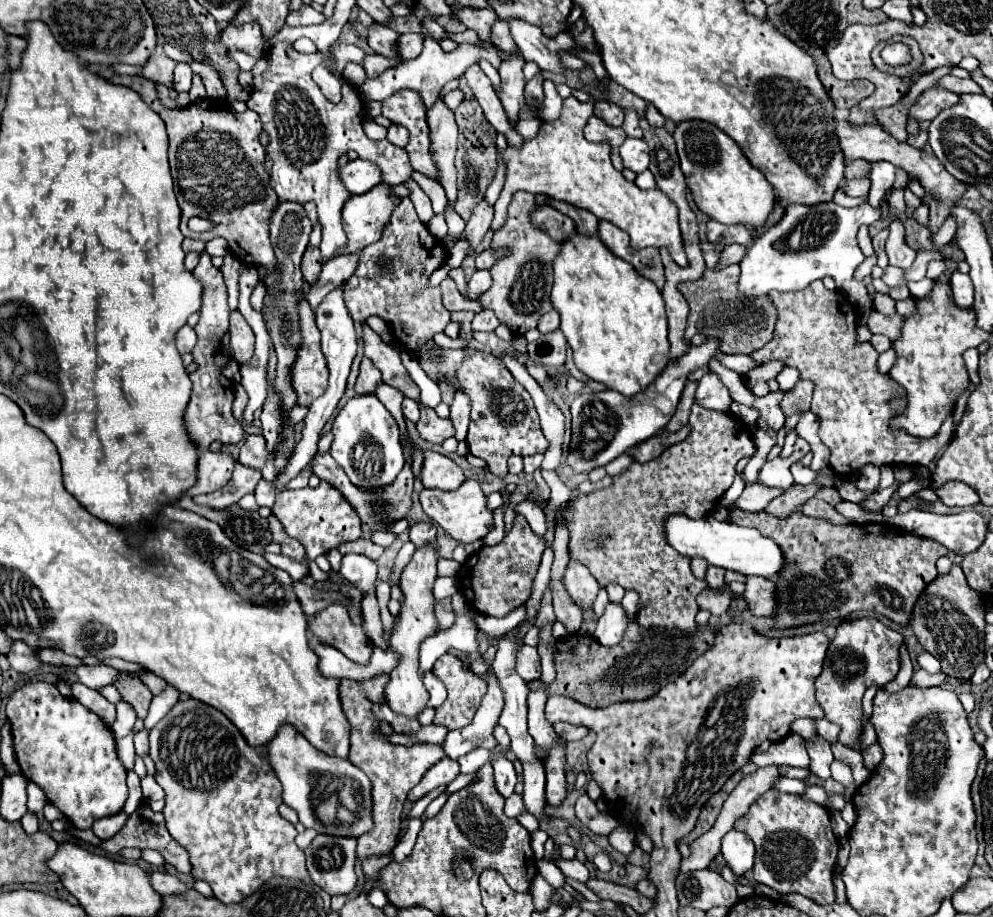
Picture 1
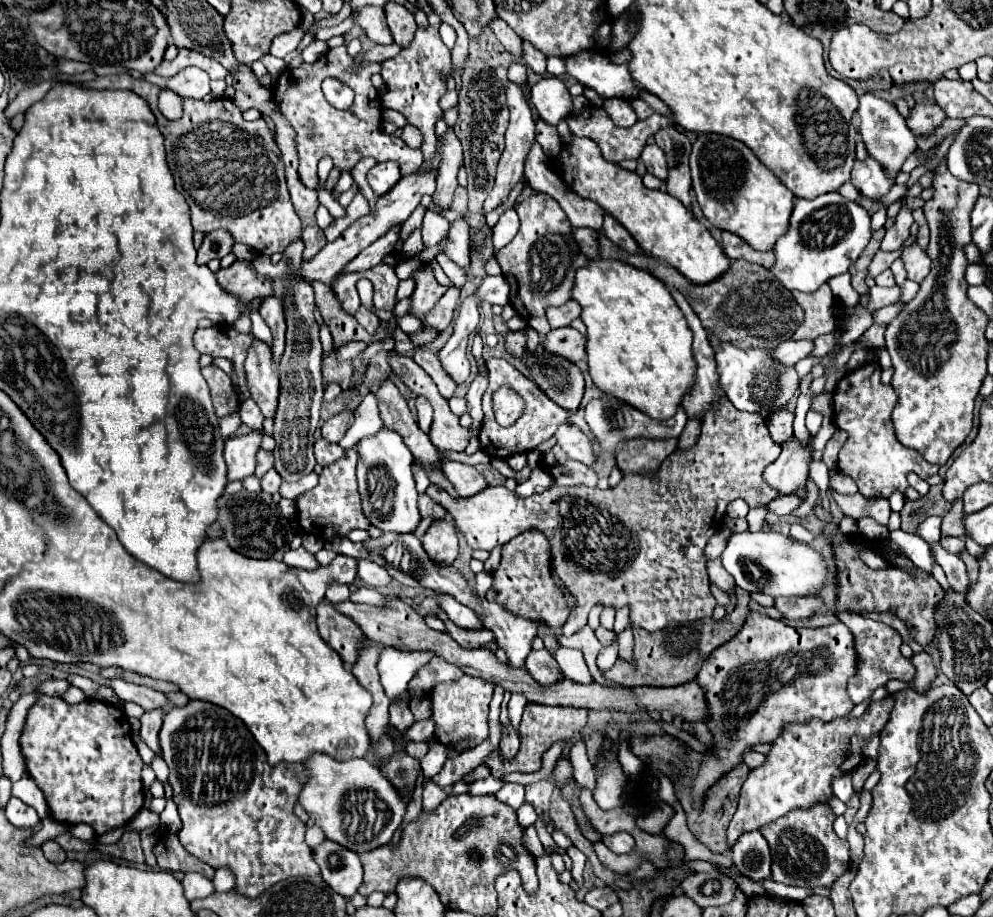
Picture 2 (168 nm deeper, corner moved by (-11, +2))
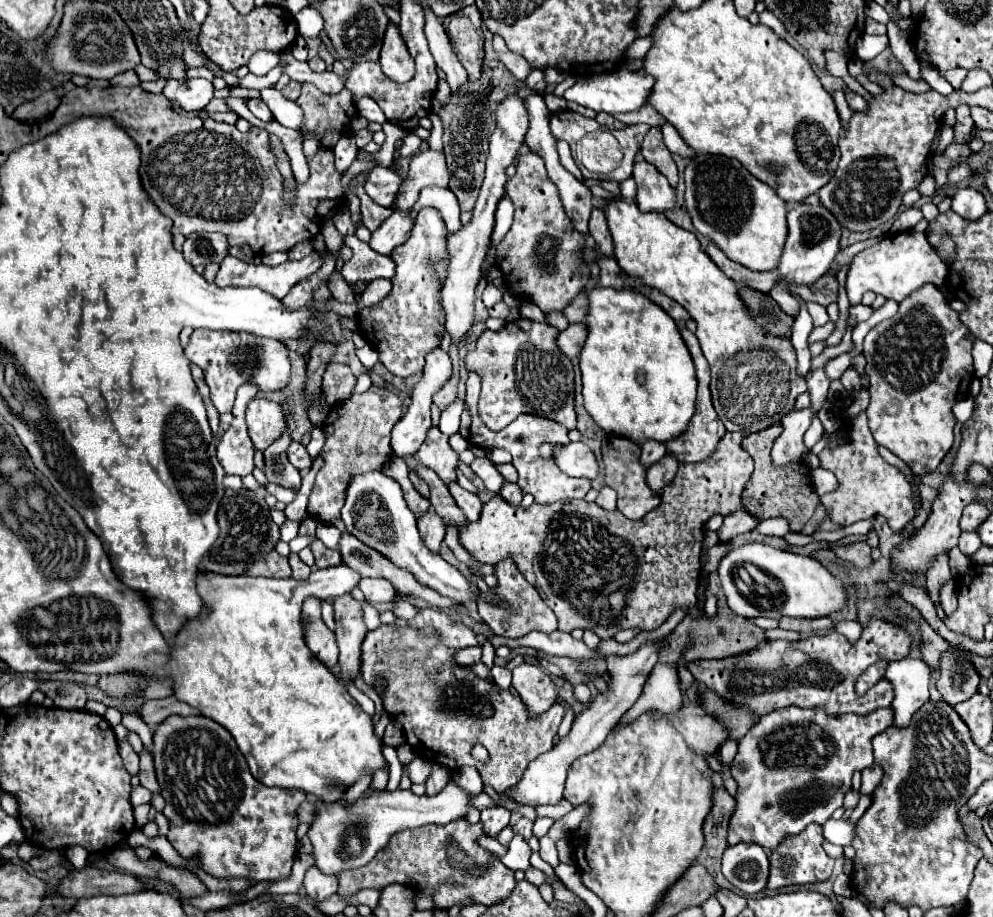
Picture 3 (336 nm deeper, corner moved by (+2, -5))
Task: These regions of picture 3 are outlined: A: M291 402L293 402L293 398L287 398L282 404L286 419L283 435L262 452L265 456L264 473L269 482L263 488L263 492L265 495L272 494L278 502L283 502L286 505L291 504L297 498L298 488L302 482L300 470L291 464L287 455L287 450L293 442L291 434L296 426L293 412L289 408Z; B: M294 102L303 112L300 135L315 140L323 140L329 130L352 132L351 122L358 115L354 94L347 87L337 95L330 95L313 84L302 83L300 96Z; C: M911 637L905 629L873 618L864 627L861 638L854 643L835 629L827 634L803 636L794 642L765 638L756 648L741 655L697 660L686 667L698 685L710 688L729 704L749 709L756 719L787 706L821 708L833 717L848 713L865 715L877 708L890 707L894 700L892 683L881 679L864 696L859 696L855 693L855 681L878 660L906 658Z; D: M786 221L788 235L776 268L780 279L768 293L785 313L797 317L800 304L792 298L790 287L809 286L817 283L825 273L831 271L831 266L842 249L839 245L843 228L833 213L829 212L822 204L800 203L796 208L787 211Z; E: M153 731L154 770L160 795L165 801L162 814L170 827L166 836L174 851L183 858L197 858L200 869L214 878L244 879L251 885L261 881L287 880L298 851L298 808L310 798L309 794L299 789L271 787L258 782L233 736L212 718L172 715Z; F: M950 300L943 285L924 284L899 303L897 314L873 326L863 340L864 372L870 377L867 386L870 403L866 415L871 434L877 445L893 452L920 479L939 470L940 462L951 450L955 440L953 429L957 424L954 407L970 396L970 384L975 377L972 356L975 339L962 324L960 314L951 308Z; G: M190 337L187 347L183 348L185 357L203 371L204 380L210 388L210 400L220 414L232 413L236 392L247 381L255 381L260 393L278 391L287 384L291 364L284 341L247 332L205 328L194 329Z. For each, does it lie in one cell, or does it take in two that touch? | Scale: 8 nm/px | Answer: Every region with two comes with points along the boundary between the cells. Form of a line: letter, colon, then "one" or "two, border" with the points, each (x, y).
A: two, border (269, 483), (274, 482), (278, 485), (297, 489)
B: one
C: one
D: one
E: one
F: one
G: one

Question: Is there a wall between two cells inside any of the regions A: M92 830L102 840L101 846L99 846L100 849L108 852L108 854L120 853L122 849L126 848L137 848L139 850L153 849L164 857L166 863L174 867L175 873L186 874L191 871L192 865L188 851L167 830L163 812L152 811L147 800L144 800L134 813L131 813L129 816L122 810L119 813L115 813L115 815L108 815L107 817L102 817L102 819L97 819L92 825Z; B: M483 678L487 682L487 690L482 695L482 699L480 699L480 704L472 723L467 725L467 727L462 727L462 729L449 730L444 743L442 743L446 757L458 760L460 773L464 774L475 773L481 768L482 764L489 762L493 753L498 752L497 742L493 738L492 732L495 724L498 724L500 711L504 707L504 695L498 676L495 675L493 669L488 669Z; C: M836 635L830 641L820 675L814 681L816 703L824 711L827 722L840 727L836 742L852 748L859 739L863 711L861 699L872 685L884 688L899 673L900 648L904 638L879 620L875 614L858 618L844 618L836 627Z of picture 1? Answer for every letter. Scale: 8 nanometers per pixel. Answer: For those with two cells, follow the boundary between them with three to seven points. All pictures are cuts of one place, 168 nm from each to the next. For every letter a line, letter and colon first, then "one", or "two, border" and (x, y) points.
A: two, border (128, 816), (123, 825), (113, 835), (102, 840)
B: two, border (496, 749), (477, 747), (457, 759)
C: one

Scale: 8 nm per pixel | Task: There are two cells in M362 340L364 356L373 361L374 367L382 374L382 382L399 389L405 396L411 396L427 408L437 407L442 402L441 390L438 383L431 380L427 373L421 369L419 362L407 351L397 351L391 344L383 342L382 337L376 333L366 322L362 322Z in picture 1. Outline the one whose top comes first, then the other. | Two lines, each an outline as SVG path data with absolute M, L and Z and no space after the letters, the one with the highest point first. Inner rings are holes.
M362 322L362 337L364 356L379 369L382 382L418 400L419 388L403 366L400 352L391 344L384 343L382 337L366 322Z
M407 351L400 352L401 361L403 366L409 372L411 379L419 388L418 402L424 407L435 408L439 402L442 402L441 390L438 383L431 380L427 373L421 369L419 362L411 353Z

